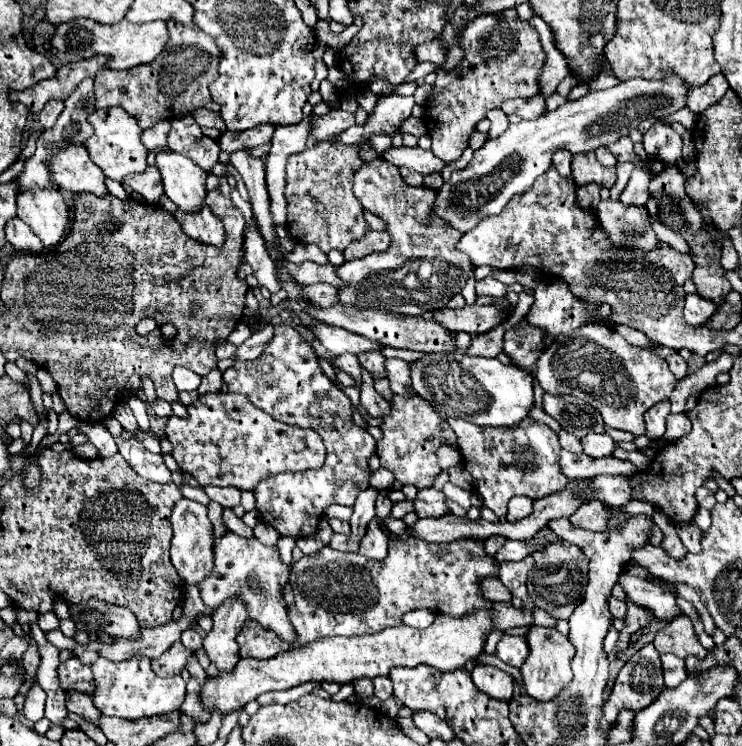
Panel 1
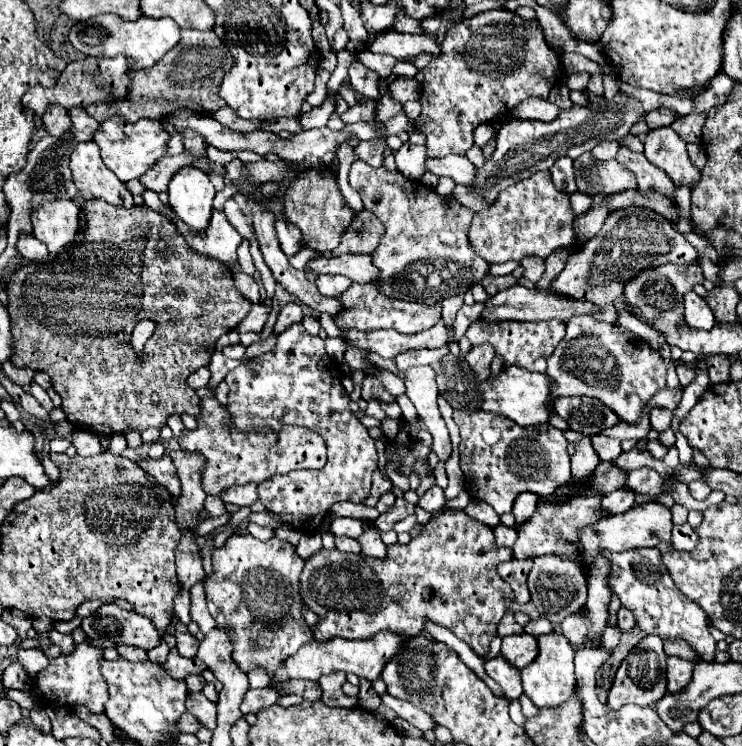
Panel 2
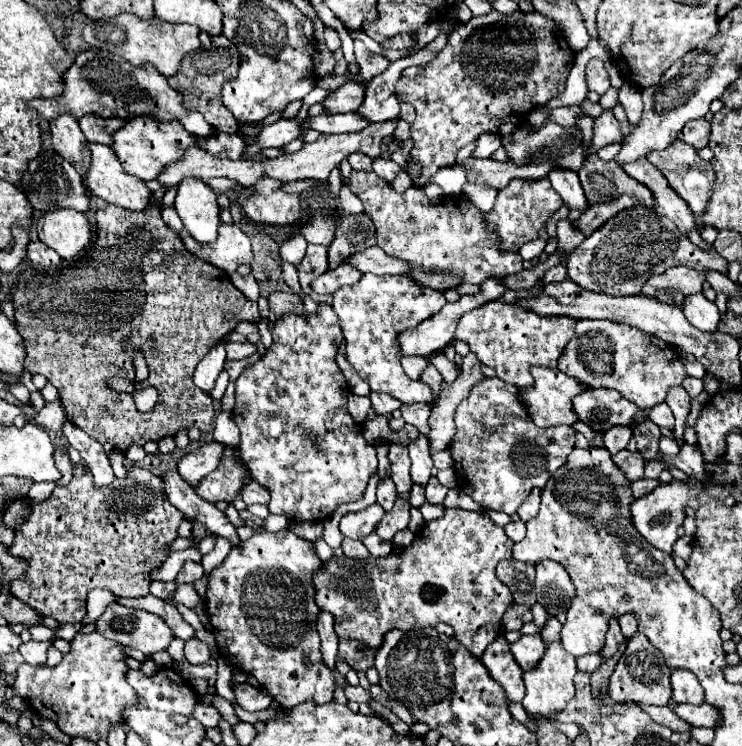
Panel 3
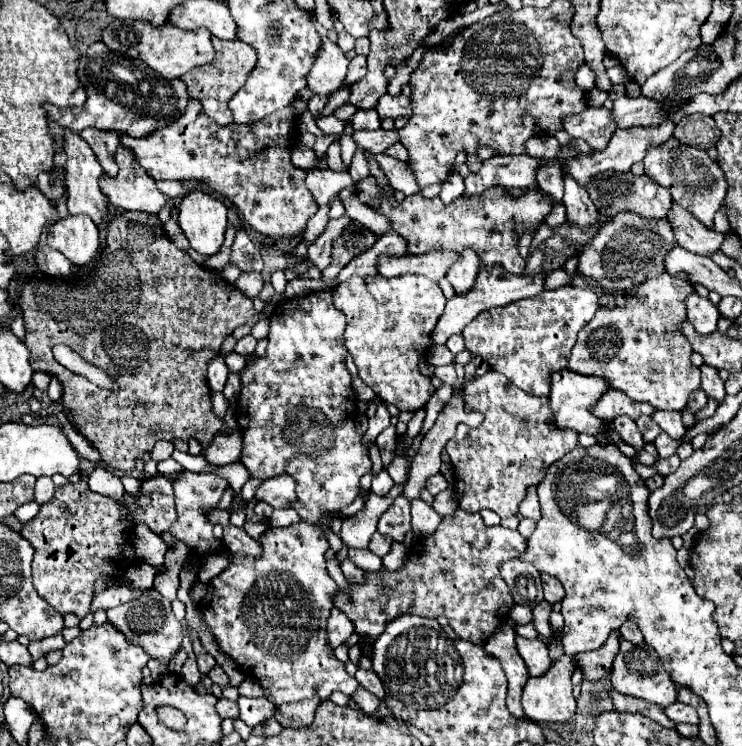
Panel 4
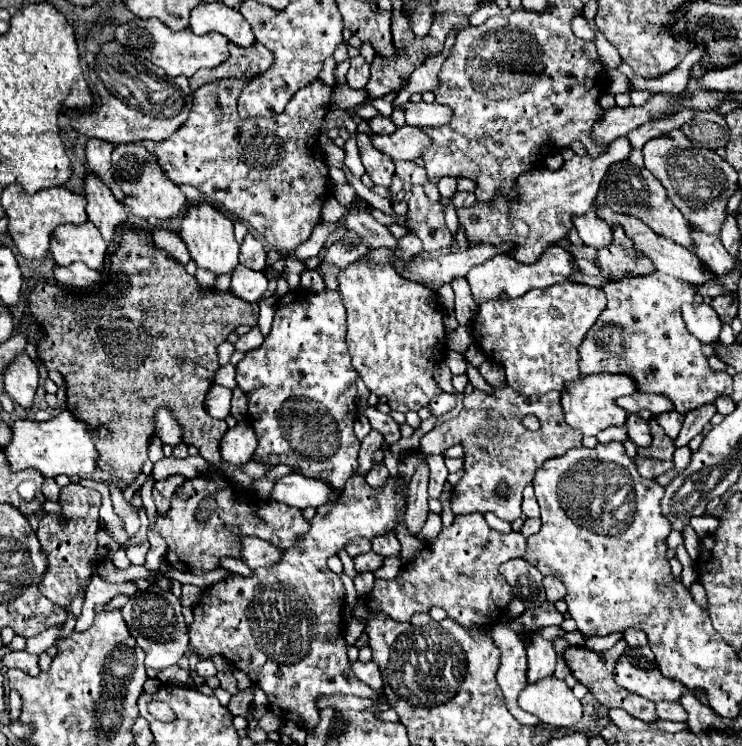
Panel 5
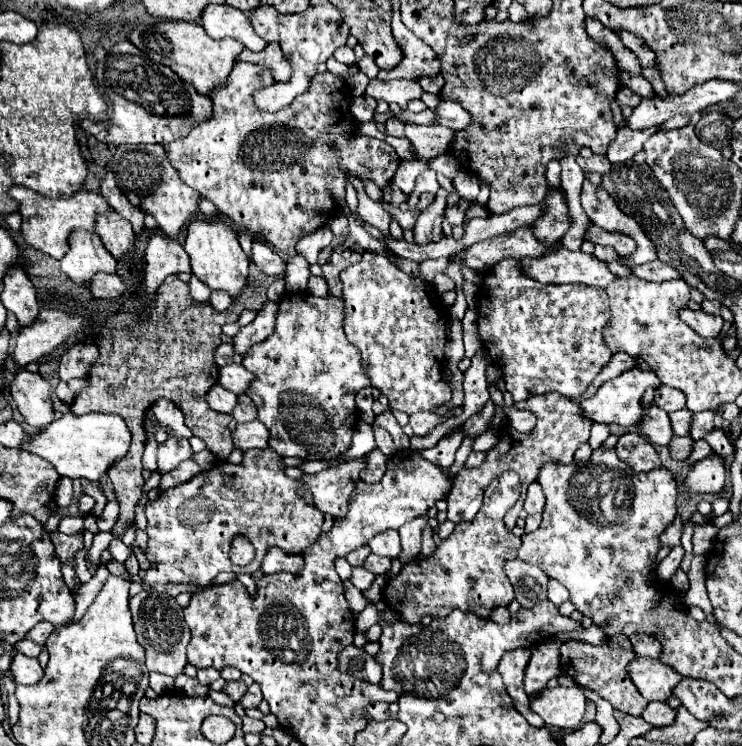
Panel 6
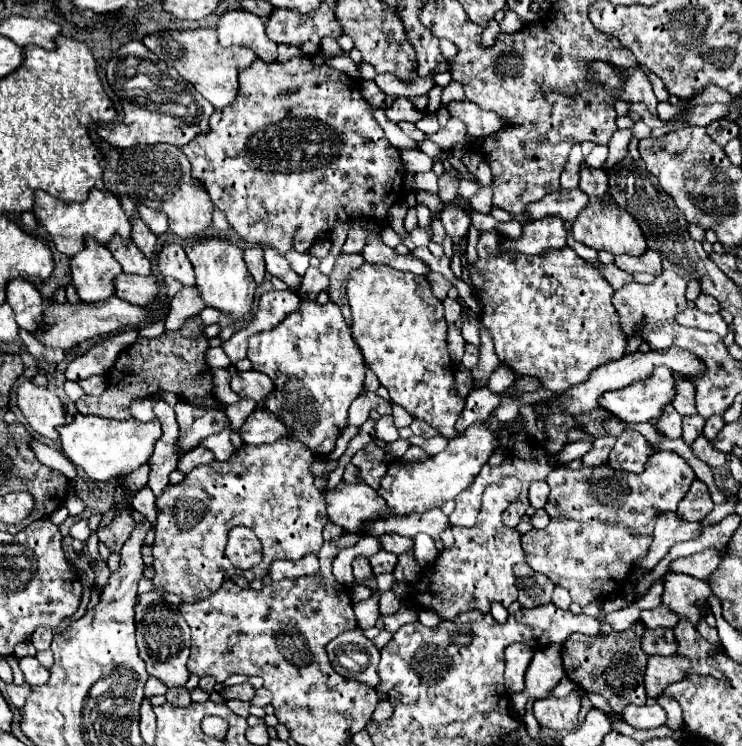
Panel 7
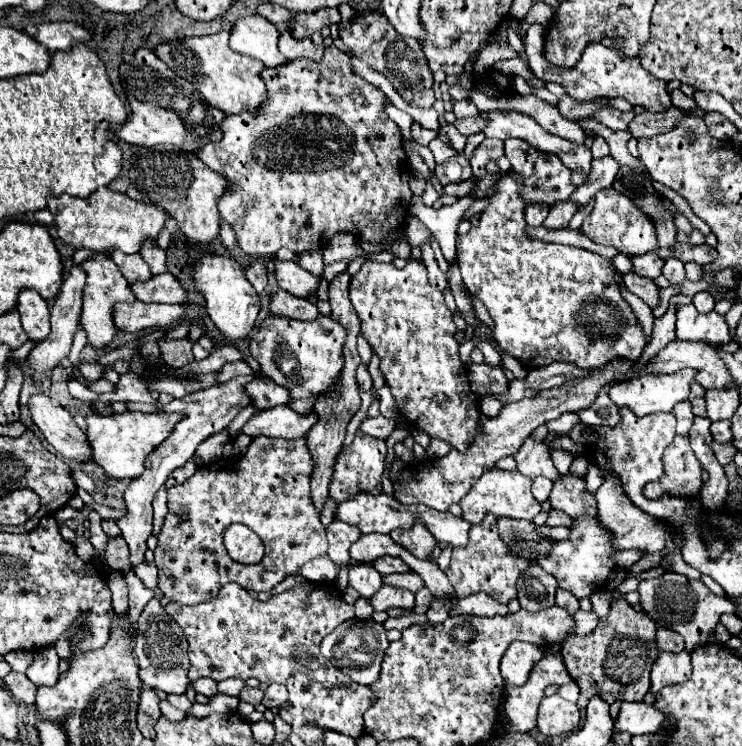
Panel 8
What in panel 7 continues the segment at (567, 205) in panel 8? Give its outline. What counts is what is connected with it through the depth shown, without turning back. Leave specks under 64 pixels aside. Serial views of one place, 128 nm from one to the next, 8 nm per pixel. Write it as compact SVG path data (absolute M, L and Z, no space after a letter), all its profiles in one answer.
M546 216L524 226L520 240L508 240L502 248L522 254L544 254L550 248L566 246L566 228L560 216Z

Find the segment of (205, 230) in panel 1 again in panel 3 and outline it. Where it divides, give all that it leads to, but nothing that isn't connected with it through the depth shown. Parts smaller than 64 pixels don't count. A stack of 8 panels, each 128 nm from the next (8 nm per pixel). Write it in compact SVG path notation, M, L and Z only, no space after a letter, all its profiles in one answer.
M220 224L218 240L214 244L196 244L196 240L192 240L192 236L186 230L182 230L180 236L188 252L192 252L202 260L208 260L226 274L232 274L236 272L238 266L252 264L254 260L250 238L236 224L232 226Z

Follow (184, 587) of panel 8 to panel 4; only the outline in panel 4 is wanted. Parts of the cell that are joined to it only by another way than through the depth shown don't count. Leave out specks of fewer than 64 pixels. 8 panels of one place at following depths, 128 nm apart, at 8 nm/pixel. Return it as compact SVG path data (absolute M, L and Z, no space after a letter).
M182 472L174 480L174 492L176 492L176 524L172 524L170 532L174 534L176 540L184 542L190 548L192 560L202 560L204 556L210 554L220 554L224 552L224 540L218 540L212 536L212 522L208 520L208 512L218 508L218 502L229 486L223 478L218 478L214 474L196 474L196 472Z

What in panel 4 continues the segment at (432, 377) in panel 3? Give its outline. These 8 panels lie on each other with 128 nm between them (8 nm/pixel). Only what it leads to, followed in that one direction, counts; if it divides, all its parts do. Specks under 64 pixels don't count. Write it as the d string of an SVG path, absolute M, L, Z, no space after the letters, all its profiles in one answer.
M454 362L452 364L446 364L446 366L438 366L434 370L434 376L440 378L444 384L454 384L456 382L456 368L454 368Z

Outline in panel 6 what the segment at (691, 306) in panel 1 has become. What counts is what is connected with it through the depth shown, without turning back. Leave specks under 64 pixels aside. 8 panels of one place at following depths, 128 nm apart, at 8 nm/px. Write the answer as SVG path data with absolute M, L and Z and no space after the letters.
M684 308L680 310L680 320L686 322L692 330L696 330L700 336L704 338L714 338L720 334L722 330L722 324L724 320L720 316L712 316L712 314L706 314L706 312L694 312L690 308Z

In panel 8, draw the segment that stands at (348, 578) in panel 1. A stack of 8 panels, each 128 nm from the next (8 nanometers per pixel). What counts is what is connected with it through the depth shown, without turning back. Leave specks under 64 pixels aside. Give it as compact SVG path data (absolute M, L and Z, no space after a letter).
M492 514L484 516L480 524L472 526L468 535L468 544L464 548L452 550L452 562L446 570L446 576L456 590L456 596L466 598L476 592L486 592L498 602L508 604L508 600L516 598L516 582L520 578L520 572L526 568L526 560L510 554L506 544L500 540L497 517Z

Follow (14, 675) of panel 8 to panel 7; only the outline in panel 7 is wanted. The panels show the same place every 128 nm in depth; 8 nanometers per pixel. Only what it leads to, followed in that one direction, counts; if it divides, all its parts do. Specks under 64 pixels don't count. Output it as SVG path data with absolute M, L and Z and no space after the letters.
M12 682L12 684L6 686L8 700L10 700L10 704L16 706L16 708L22 708L24 700L28 700L28 692L32 692L32 686L28 686L26 682L22 682L22 684L14 684L14 682Z

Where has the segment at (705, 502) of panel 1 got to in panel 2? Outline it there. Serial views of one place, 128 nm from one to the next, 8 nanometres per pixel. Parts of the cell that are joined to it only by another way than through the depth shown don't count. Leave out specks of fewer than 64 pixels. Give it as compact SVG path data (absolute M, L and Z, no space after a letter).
M694 480L694 482L690 482L688 484L688 488L690 488L690 494L696 498L696 500L704 500L712 490L708 490L706 488L706 484L702 484L700 480Z

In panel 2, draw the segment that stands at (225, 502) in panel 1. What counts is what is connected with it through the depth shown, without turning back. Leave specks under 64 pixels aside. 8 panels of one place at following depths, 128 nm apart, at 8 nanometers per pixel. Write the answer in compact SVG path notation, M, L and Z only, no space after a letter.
M250 482L250 484L244 484L244 486L232 486L220 498L224 502L232 502L236 506L250 506L258 500L258 484Z

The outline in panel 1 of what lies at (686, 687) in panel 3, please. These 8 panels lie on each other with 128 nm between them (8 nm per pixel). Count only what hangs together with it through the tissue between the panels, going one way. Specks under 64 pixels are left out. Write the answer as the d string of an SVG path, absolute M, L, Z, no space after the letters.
M664 654L662 658L662 668L664 668L664 684L666 688L676 688L688 678L688 668L686 662L674 654Z

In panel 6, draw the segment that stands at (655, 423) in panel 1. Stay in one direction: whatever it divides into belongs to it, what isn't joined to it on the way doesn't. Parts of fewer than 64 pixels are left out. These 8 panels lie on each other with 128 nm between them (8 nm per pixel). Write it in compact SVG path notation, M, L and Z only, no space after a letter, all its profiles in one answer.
M688 408L684 410L676 410L670 414L672 420L672 430L676 436L688 436L690 434L690 422L692 422L694 412L688 412Z

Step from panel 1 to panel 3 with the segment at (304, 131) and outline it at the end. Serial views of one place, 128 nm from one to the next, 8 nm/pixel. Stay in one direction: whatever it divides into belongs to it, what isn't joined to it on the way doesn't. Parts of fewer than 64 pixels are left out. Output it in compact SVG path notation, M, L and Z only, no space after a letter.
M346 82L330 98L324 100L326 112L356 112L356 108L360 108L360 104L364 102L364 88L366 84L362 82Z

